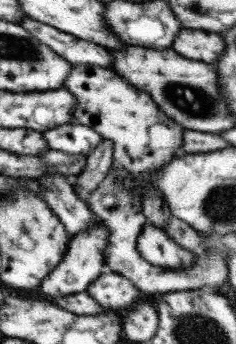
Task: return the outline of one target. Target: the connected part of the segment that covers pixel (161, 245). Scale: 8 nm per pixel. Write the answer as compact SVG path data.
M145 223L141 233L135 237L135 246L140 257L150 265L165 270L179 270L191 268L198 256L193 250L183 248L175 243L161 227Z

